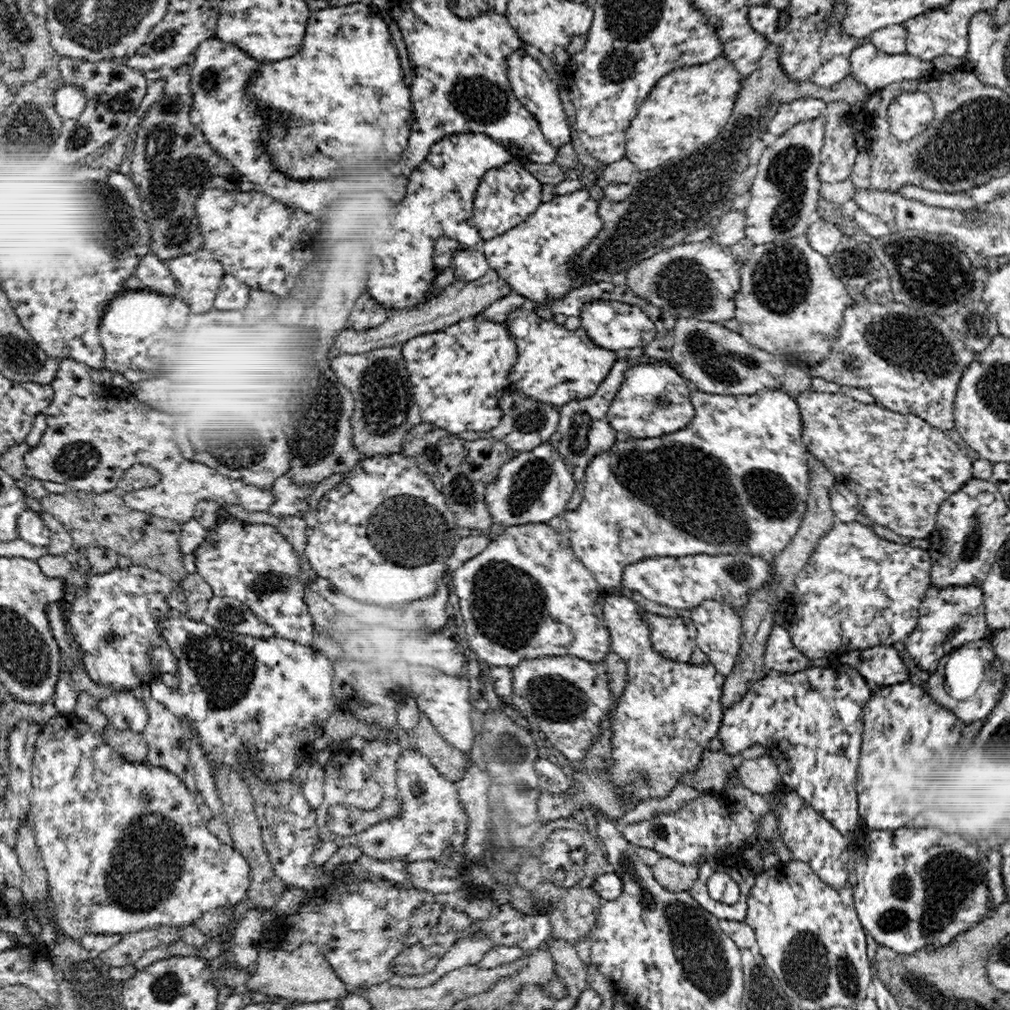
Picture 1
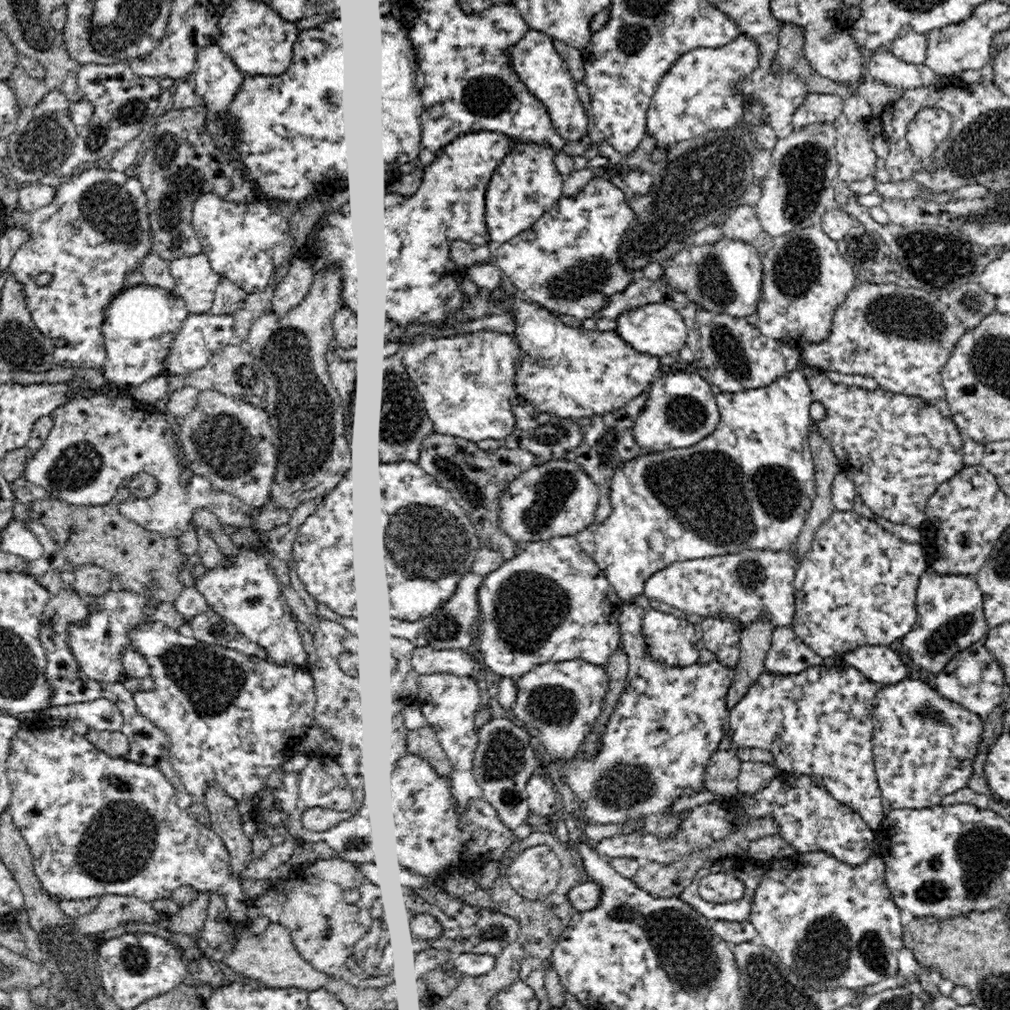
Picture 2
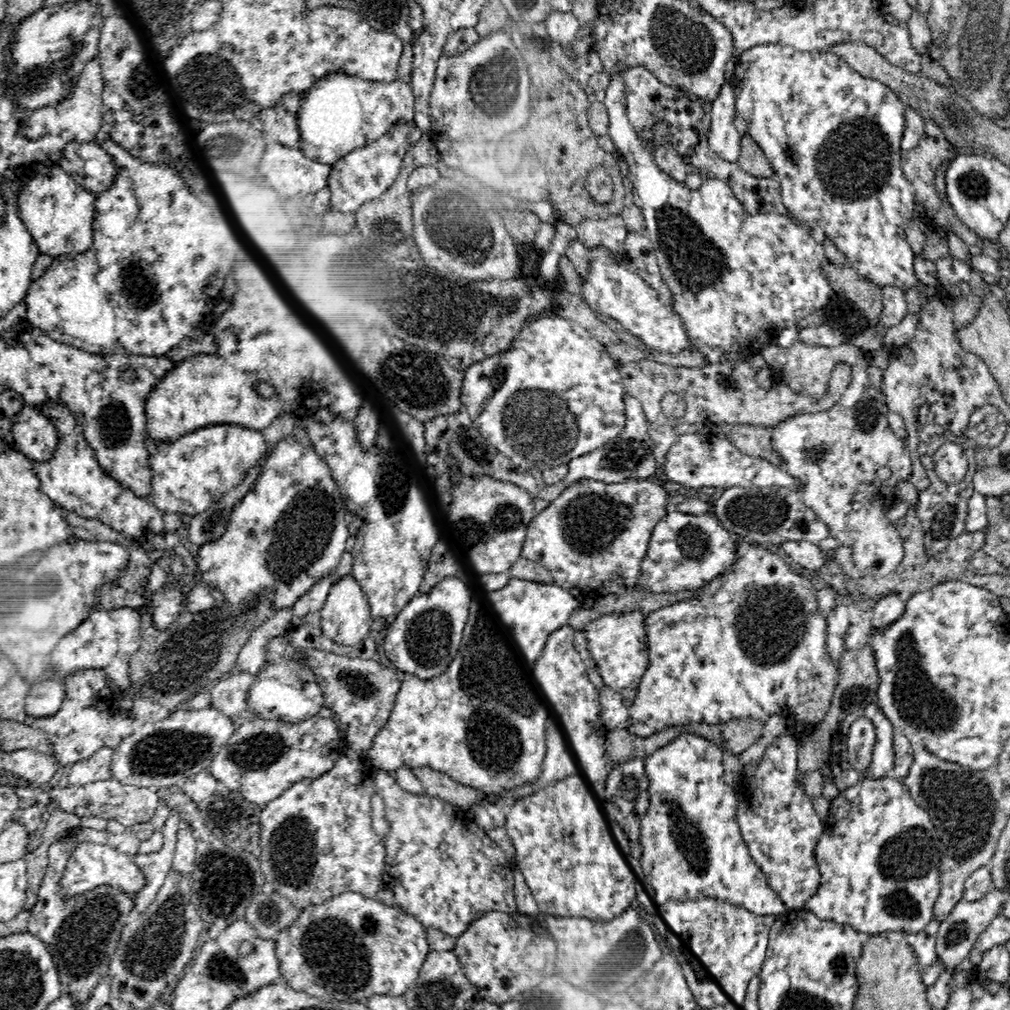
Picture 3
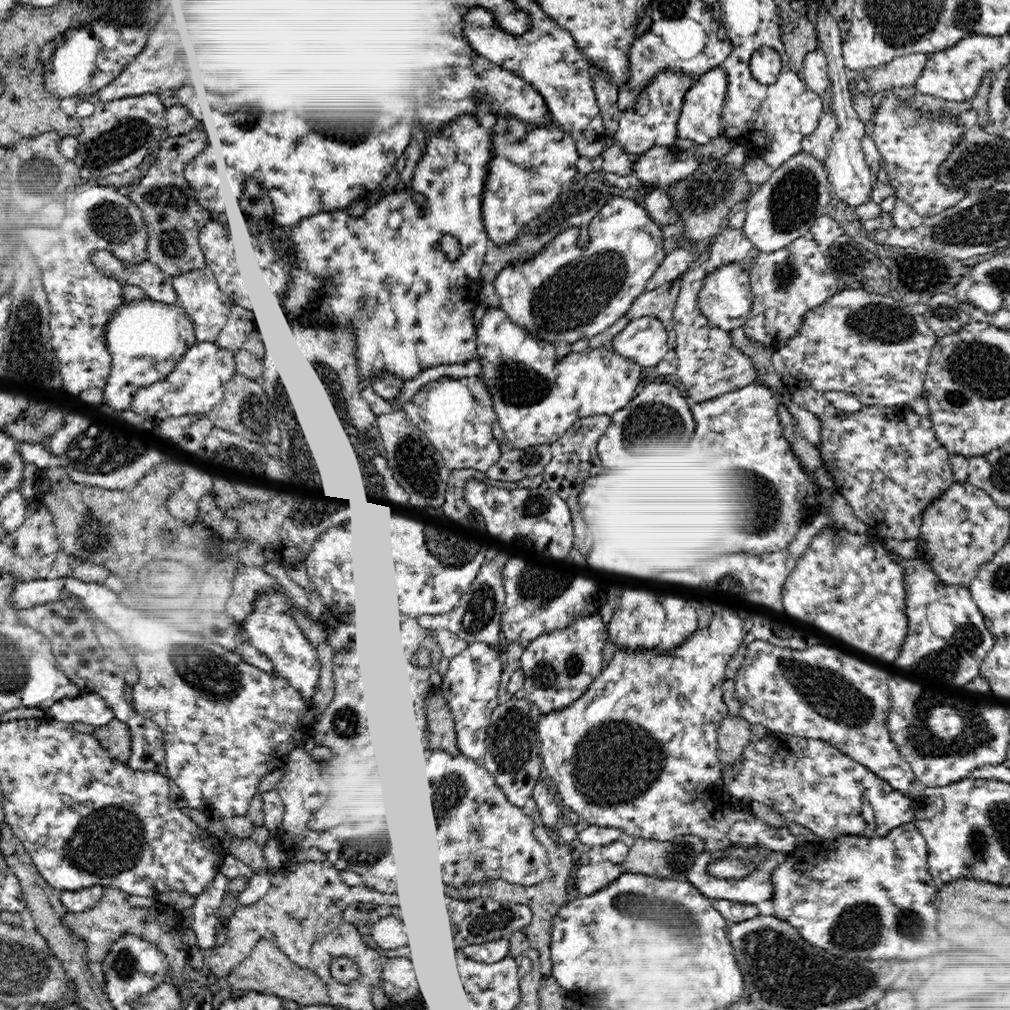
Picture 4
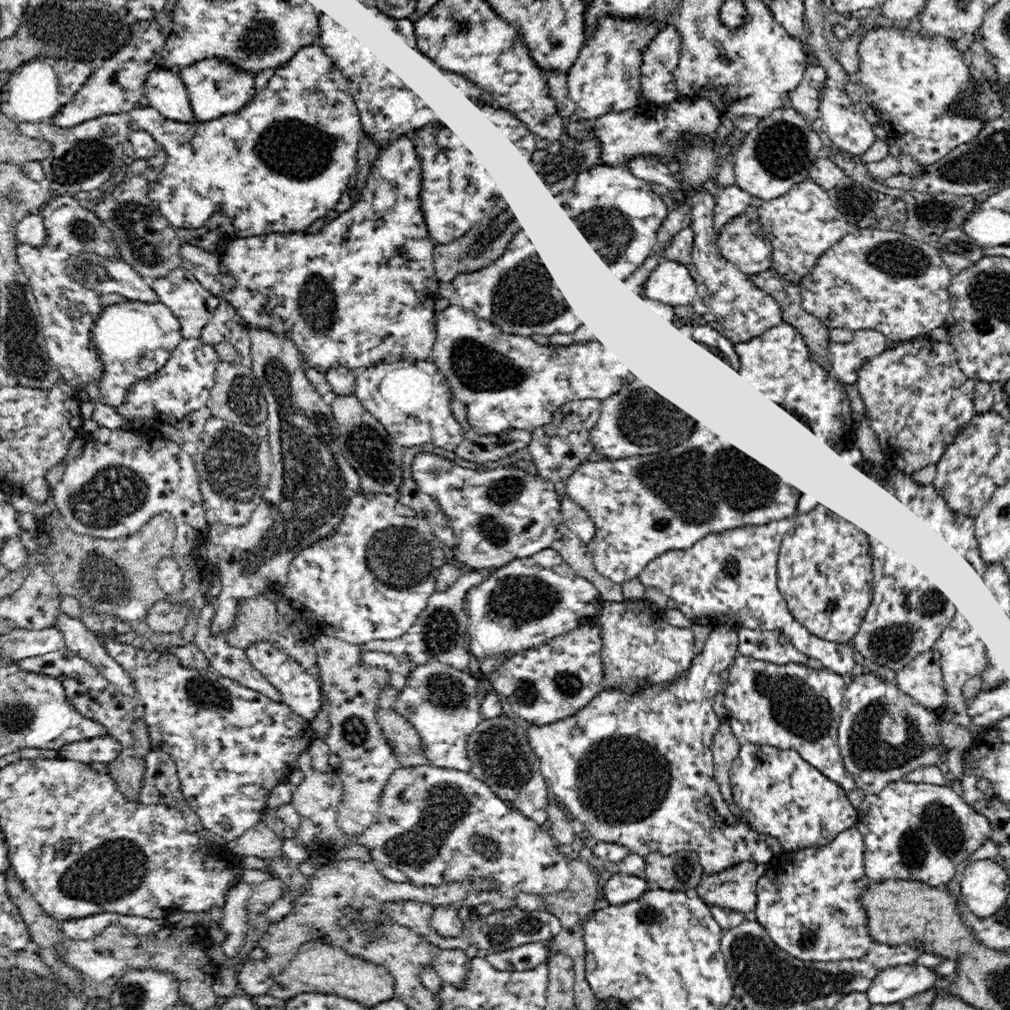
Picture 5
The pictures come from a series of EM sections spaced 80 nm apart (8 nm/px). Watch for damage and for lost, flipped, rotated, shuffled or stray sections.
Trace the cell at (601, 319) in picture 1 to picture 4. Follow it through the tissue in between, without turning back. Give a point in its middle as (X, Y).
(645, 341)

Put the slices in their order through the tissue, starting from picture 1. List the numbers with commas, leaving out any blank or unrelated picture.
1, 2, 3, 4, 5

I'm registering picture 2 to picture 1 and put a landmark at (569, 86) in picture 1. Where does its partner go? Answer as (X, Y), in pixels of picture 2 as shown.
(583, 66)

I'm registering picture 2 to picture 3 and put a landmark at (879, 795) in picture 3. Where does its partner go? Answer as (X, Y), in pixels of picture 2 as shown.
(771, 911)

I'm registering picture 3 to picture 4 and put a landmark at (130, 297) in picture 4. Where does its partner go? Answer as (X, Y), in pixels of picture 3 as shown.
(294, 94)

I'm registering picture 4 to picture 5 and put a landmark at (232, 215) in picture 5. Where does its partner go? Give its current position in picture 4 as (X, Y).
(273, 196)

